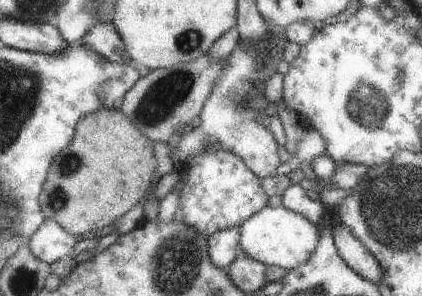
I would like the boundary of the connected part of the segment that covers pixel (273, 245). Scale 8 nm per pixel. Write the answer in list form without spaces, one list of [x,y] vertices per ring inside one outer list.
[[[266,206],[240,225],[239,250],[255,261],[289,271],[309,261],[319,243],[320,235],[317,225],[313,225],[303,215],[289,211],[283,206]]]

